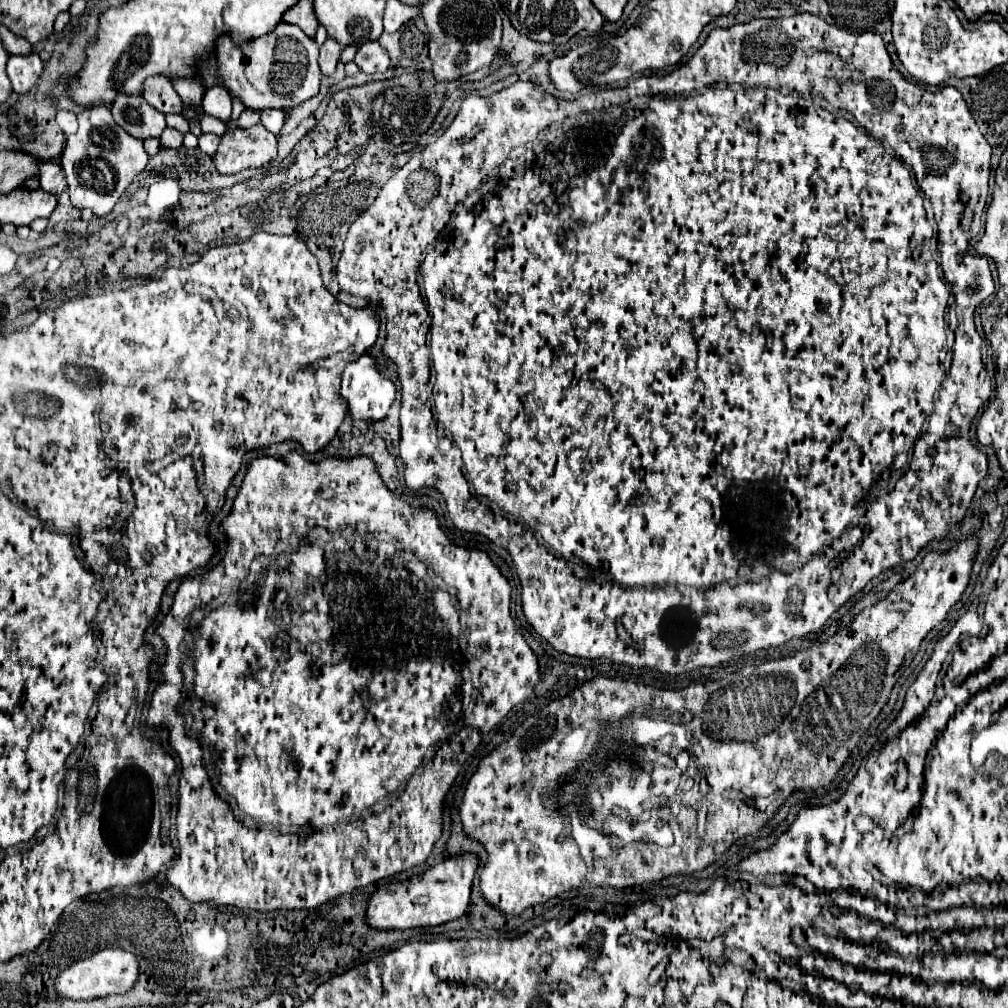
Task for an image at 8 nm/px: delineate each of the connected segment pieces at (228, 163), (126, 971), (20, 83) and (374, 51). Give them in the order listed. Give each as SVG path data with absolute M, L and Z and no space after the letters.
M256 124L252 128L236 128L222 136L214 164L220 174L236 174L248 168L270 166L278 154L278 140L274 134Z
M106 948L66 968L62 974L58 974L54 986L62 998L94 1000L94 998L106 998L112 994L128 992L134 986L136 976L138 976L138 962L134 954L130 954L128 950L120 950L120 948Z
M34 52L30 56L10 56L8 58L8 76L12 80L16 94L30 92L42 78L44 62Z
M366 42L364 46L360 46L354 62L366 74L382 74L390 68L388 52L378 42Z

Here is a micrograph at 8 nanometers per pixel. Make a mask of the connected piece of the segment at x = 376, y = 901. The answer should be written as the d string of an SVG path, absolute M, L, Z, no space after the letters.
M460 854L444 858L421 875L378 888L368 904L370 926L380 930L410 930L420 926L440 926L462 918L470 906L470 892L476 870L476 854Z

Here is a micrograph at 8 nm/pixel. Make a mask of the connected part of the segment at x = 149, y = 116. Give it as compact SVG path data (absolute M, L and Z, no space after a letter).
M116 94L110 112L116 124L138 140L160 138L162 130L166 128L164 114L160 114L154 106L148 106L148 102L144 102L140 96Z

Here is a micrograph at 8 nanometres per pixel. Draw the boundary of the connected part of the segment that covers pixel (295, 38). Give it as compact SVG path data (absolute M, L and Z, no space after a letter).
M278 22L272 32L242 44L232 42L232 36L222 34L214 46L214 60L224 88L248 110L290 110L316 96L320 88L318 44L298 26L288 22Z

